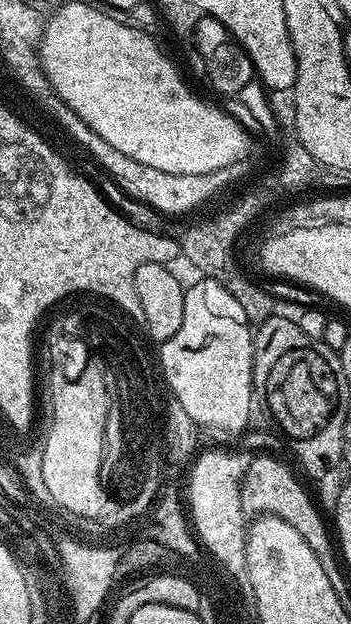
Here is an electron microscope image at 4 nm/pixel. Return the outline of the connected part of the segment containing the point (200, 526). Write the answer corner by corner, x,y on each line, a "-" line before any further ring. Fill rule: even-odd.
209,449
194,458
187,475
187,507
192,528
202,550
212,559
212,563
221,569
231,569
231,575
241,575
248,571
247,561
239,559
241,538
247,533
241,530
239,515
237,515
237,479
239,479
239,463
233,459
233,451
229,449

